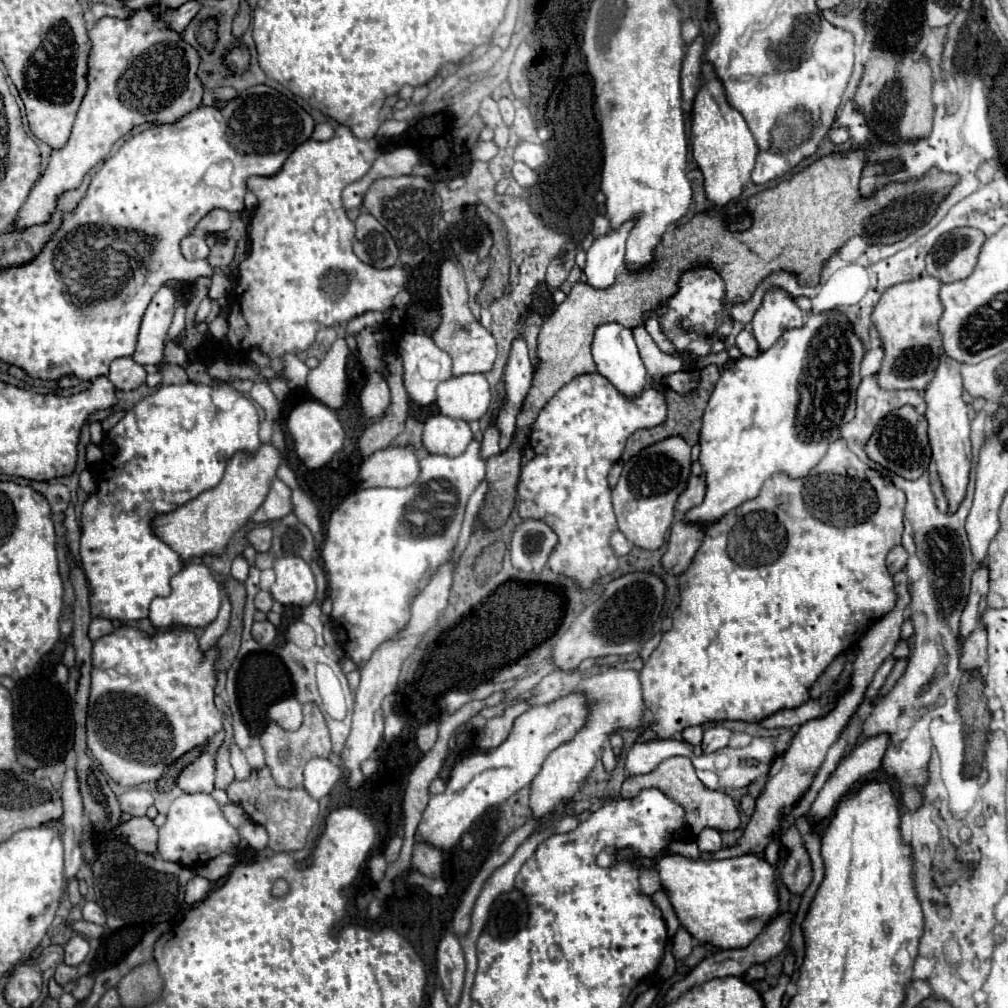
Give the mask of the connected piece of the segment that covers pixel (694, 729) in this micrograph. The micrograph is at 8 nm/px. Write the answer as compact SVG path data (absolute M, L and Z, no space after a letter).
M689 726L689 728L685 728L685 730L681 732L681 736L683 736L685 742L689 742L689 744L693 744L693 746L699 746L699 744L701 744L701 732L703 732L701 726Z

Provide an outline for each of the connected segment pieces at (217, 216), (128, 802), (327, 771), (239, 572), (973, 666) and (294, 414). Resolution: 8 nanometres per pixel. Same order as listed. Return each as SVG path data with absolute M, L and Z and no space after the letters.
M215 208L197 224L197 230L207 236L207 234L225 232L225 230L229 230L229 226L231 226L231 214L227 210Z
M127 790L125 794L119 796L121 810L131 816L145 816L147 808L153 804L153 796L147 790Z
M327 758L311 760L303 772L303 788L311 794L311 798L319 800L331 792L339 778L341 778L339 766L335 766Z
M237 556L237 558L233 560L233 564L231 564L231 576L237 578L239 582L245 582L247 572L249 572L249 564L247 564L247 560L245 560L243 556Z
M983 626L973 630L969 634L969 640L963 642L959 662L963 670L979 670L987 662L987 636Z
M311 399L296 405L285 418L286 433L293 440L293 448L297 458L309 468L321 468L327 464L333 454L341 451L345 440L345 432L336 411L318 400Z

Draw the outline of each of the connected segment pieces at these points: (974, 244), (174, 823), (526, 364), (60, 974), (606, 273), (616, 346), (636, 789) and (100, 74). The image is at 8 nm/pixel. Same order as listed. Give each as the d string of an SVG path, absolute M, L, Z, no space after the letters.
M955 228L943 234L925 258L927 274L941 282L965 280L977 264L983 242L985 234L977 228Z
M181 794L171 804L167 812L167 822L159 828L157 856L193 868L223 852L233 850L235 846L239 846L239 834L223 818L219 804L209 794Z
M517 336L511 344L509 360L505 364L503 382L505 382L505 400L503 408L497 416L497 428L501 434L499 446L501 450L509 448L513 432L515 432L515 416L521 410L523 398L527 396L533 380L533 364L529 360L527 342L523 336Z
M59 964L57 970L55 970L55 982L57 982L59 986L65 986L65 984L71 982L75 976L77 976L77 968L67 966L67 964Z
M633 220L625 222L621 228L593 242L593 246L587 252L587 266L583 270L589 286L603 290L615 282L615 276L623 270L625 240L631 228L633 228Z
M601 324L601 328L597 328L597 332L595 332L591 350L593 350L593 360L597 364L599 374L603 374L625 398L629 398L629 400L637 398L649 386L645 364L639 356L637 344L635 344L629 328L621 328L621 324Z
M677 756L661 762L653 772L643 774L643 776L629 776L623 786L621 786L621 796L623 798L633 798L645 788L657 788L665 796L669 796L673 802L683 806L685 810L685 824L693 836L697 836L703 828L713 828L713 830L735 830L739 826L739 814L735 808L735 802L729 794L721 790L709 790L701 784L701 780L695 774L695 768L689 758Z
M137 10L137 16L127 20L101 18L89 30L89 38L93 44L87 74L89 88L77 112L71 138L65 148L51 152L49 166L19 210L21 224L41 224L41 220L49 220L57 196L69 188L77 188L83 176L103 162L111 146L135 124L177 122L201 106L203 88L197 78L197 52L183 42L177 32L165 28L161 20L153 20L153 12Z

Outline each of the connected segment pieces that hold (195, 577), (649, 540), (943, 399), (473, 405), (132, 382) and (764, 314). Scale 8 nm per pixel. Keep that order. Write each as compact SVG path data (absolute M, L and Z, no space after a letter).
M187 564L177 576L173 576L171 594L163 598L155 598L151 602L149 620L157 630L173 628L173 626L205 628L217 618L217 612L221 606L219 592L221 592L221 586L205 564Z
M681 436L665 438L653 446L643 448L629 462L623 464L621 478L613 488L613 510L619 530L639 548L657 550L673 524L673 510L677 496L685 490L691 472L691 448Z
M943 354L939 358L935 376L925 388L925 402L927 402L925 418L929 422L929 444L933 450L933 460L937 462L937 472L945 486L951 512L957 510L957 506L965 496L967 482L969 482L969 468L971 468L969 416L967 416L967 404L963 402L963 392L965 392L963 380L959 370L955 368L955 362Z
M483 374L449 378L437 386L437 406L441 414L455 420L479 420L491 404L491 390Z
M117 358L111 362L109 380L117 390L135 390L145 382L145 368L133 358Z
M773 288L765 294L761 308L755 312L751 328L759 350L765 352L781 338L781 332L799 328L801 324L805 324L805 312L797 308L787 292Z

